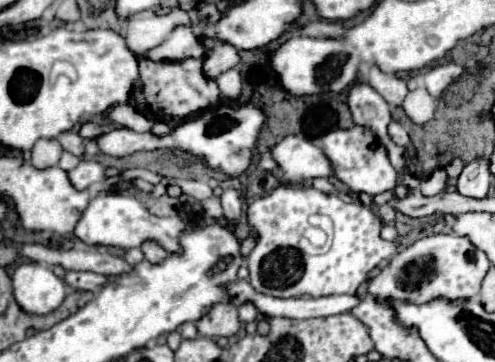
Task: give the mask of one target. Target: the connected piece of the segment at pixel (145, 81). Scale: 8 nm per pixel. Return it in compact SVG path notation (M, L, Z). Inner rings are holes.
M137 55L139 61L139 81L141 87L133 91L131 103L151 121L175 121L187 119L189 115L197 115L205 107L213 107L213 103L221 101L221 91L215 79L203 75L205 59L181 59L181 63L153 63L145 59L145 55Z

